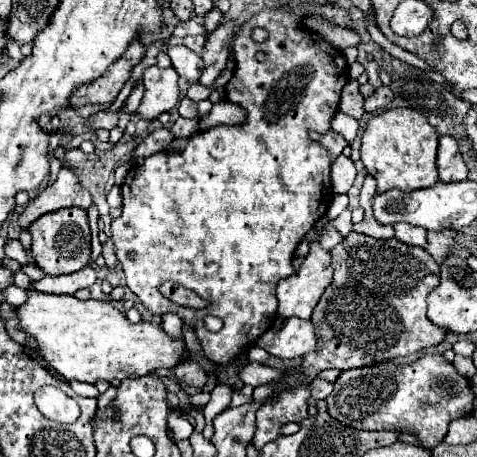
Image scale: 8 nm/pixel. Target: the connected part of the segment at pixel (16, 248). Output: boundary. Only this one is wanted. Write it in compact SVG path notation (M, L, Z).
M19 240L7 242L7 244L5 244L5 254L7 254L9 258L17 260L21 266L25 266L25 264L27 264L27 256L25 256L25 250L23 250L23 246L21 246L21 242L19 242Z

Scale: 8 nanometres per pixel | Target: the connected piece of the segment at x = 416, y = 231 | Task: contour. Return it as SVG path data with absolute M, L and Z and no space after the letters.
M399 222L393 226L393 230L395 230L395 238L399 238L405 244L411 244L411 246L425 246L427 244L427 232L423 228Z

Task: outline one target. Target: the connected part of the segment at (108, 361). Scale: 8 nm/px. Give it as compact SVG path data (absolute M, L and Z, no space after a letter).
M37 290L29 292L29 300L17 310L21 328L27 336L33 336L39 344L39 356L47 362L51 370L55 370L65 380L81 380L95 384L97 380L125 380L125 378L141 378L149 376L159 368L175 368L183 362L183 352L187 350L183 338L171 338L157 322L141 320L131 324L127 316L113 306L109 300L77 300L75 296L57 296L57 294L41 294Z

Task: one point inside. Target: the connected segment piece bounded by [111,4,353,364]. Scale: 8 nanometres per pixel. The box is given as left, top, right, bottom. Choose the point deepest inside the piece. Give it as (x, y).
(223, 218)

